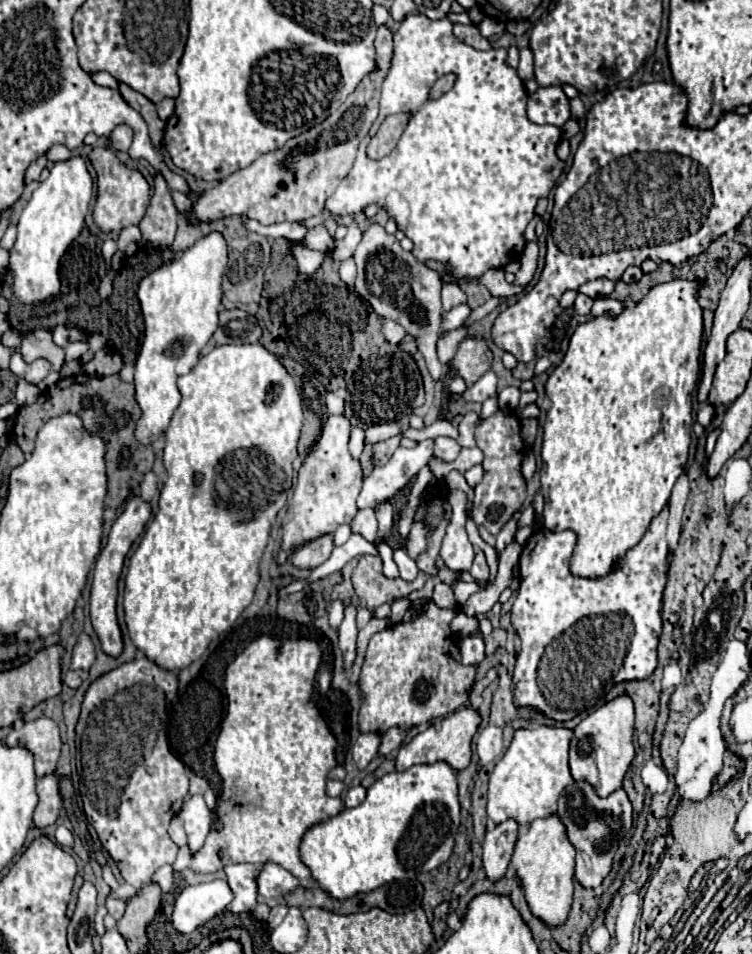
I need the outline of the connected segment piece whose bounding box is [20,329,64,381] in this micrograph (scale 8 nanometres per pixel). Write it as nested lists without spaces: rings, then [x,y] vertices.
[[[38,329],[38,331],[32,331],[28,333],[24,339],[22,339],[22,347],[20,347],[20,353],[22,353],[22,359],[26,363],[32,363],[34,359],[48,359],[52,363],[52,373],[48,379],[54,379],[58,381],[60,377],[60,367],[64,363],[64,349],[58,347],[54,341],[52,341],[52,333],[50,331],[44,331],[44,329]]]

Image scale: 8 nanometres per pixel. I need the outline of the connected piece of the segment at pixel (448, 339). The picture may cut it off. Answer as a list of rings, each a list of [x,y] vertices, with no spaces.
[[[462,325],[460,329],[448,333],[446,337],[442,337],[442,339],[438,341],[438,359],[440,359],[442,365],[450,363],[450,359],[454,357],[456,347],[458,347],[458,343],[464,339],[464,335],[466,335],[466,325]]]

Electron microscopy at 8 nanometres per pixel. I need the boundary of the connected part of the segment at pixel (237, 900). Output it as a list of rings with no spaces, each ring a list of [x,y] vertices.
[[[228,863],[224,867],[224,873],[230,877],[230,885],[234,891],[234,901],[228,905],[228,911],[254,911],[254,907],[258,905],[256,877],[258,871],[262,871],[262,867],[264,863]]]

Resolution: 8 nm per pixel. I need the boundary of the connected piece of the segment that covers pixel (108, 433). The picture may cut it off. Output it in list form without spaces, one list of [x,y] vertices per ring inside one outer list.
[[[74,375],[60,379],[54,389],[48,389],[46,399],[38,403],[38,399],[32,405],[24,405],[22,413],[18,409],[16,421],[14,421],[14,441],[24,451],[24,455],[30,455],[34,449],[36,433],[44,427],[46,421],[52,417],[74,413],[82,419],[82,425],[90,435],[98,435],[106,439],[106,475],[108,475],[108,495],[106,495],[106,507],[118,509],[136,489],[138,483],[144,479],[144,475],[154,465],[154,453],[152,447],[144,447],[134,439],[134,427],[138,417],[142,415],[136,399],[134,399],[134,387],[130,383],[120,381],[118,375],[110,377],[86,377],[86,375]]]

